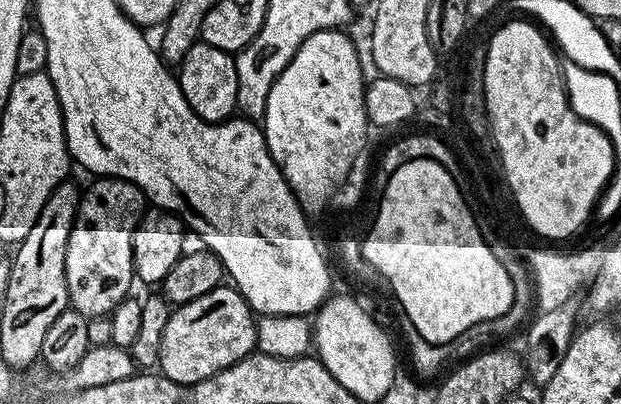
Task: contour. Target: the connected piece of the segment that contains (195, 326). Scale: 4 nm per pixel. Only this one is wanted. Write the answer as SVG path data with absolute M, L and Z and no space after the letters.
M219 287L173 308L160 340L159 372L179 385L193 385L238 363L256 349L257 314L234 287Z

